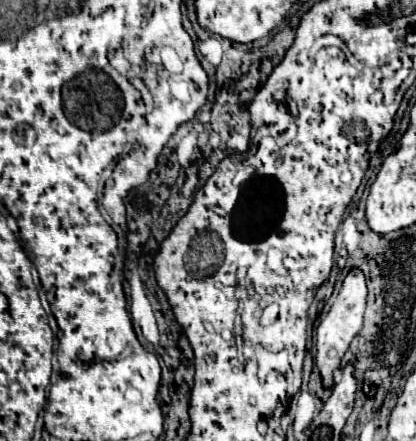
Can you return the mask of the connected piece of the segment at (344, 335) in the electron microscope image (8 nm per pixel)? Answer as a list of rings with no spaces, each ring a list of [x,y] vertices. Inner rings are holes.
[[[350,271],[342,283],[342,289],[340,289],[334,305],[330,307],[326,317],[322,317],[322,321],[316,329],[316,349],[318,349],[316,365],[318,365],[324,379],[332,379],[332,371],[340,367],[342,355],[346,353],[354,335],[360,331],[364,303],[366,303],[366,279],[364,279],[362,271]]]

